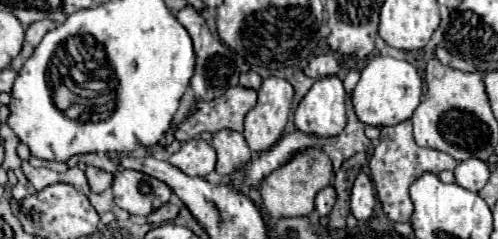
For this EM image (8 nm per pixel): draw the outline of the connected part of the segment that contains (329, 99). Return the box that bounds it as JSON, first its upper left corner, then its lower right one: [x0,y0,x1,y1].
[294,75,346,137]

